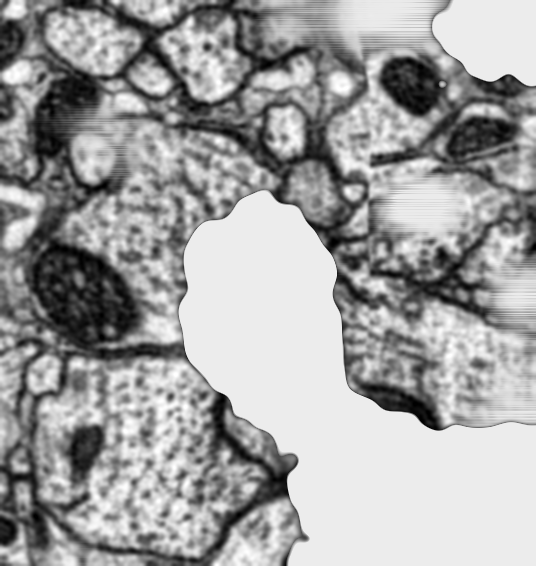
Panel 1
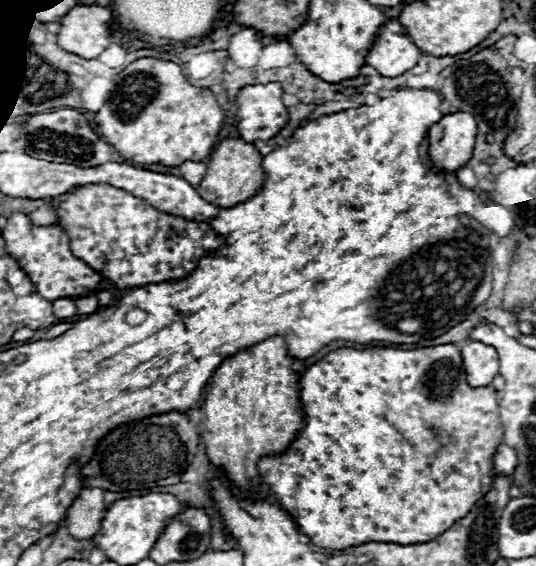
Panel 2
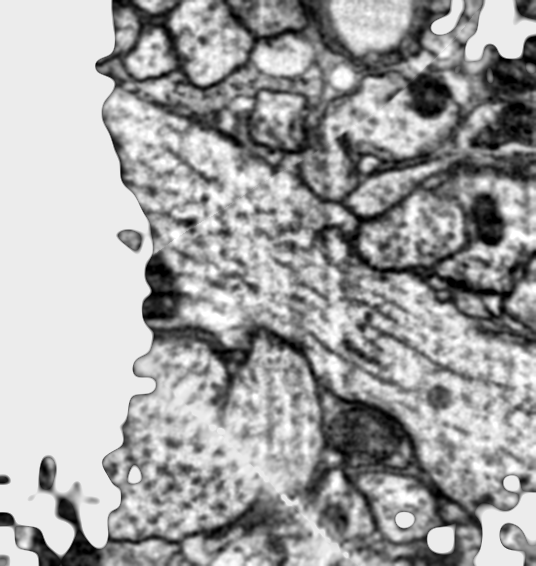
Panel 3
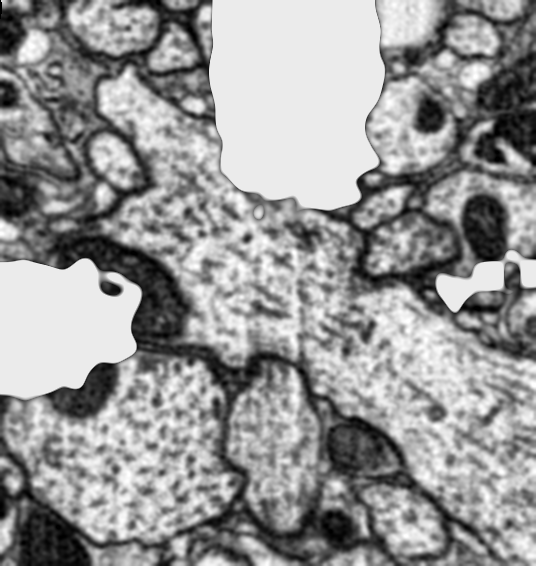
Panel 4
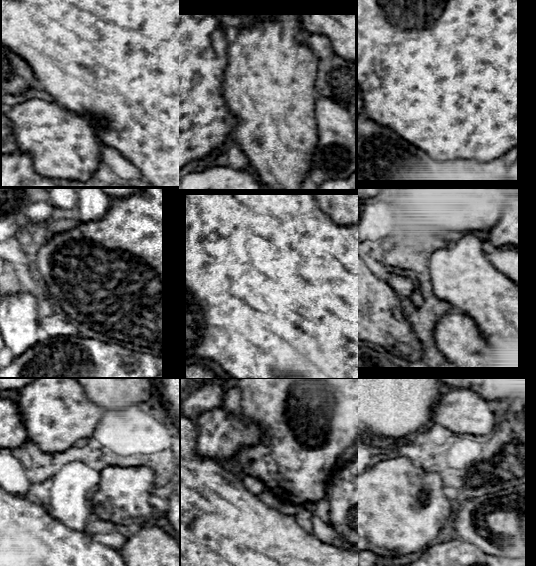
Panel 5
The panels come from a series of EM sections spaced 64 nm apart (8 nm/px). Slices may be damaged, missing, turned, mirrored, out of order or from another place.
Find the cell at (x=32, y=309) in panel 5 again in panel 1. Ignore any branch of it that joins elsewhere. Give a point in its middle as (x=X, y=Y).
(x=44, y=375)

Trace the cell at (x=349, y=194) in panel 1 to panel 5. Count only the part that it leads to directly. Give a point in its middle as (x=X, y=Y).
(x=364, y=559)

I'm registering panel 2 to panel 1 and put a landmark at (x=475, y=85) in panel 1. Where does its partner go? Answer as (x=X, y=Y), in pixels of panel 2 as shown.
(x=73, y=95)

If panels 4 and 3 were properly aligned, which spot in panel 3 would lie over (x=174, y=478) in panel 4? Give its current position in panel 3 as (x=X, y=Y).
(x=192, y=477)

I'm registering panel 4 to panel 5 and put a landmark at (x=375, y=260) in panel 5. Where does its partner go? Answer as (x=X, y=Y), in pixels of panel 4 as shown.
(x=36, y=83)

